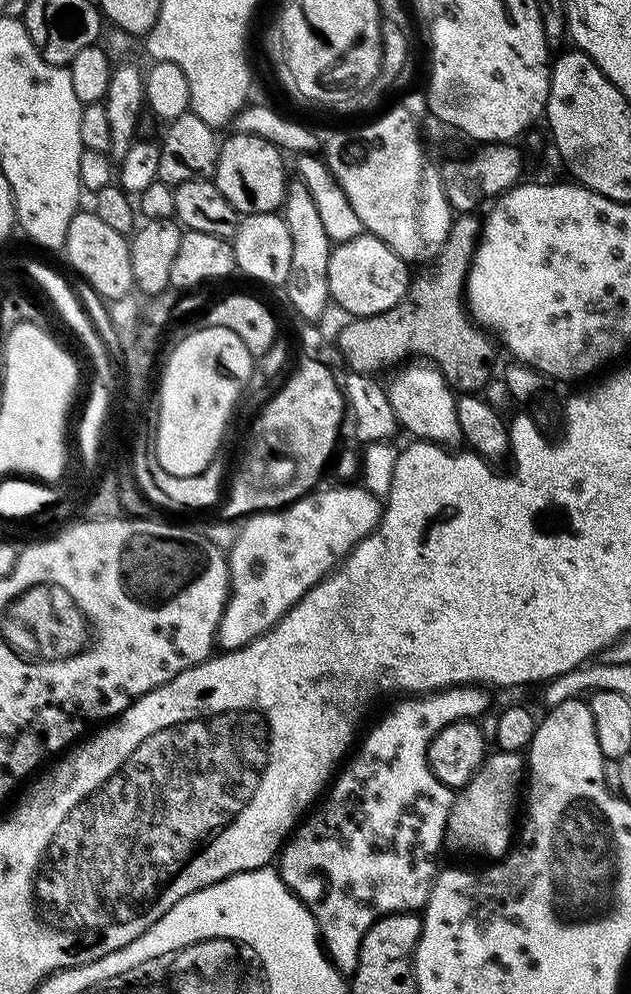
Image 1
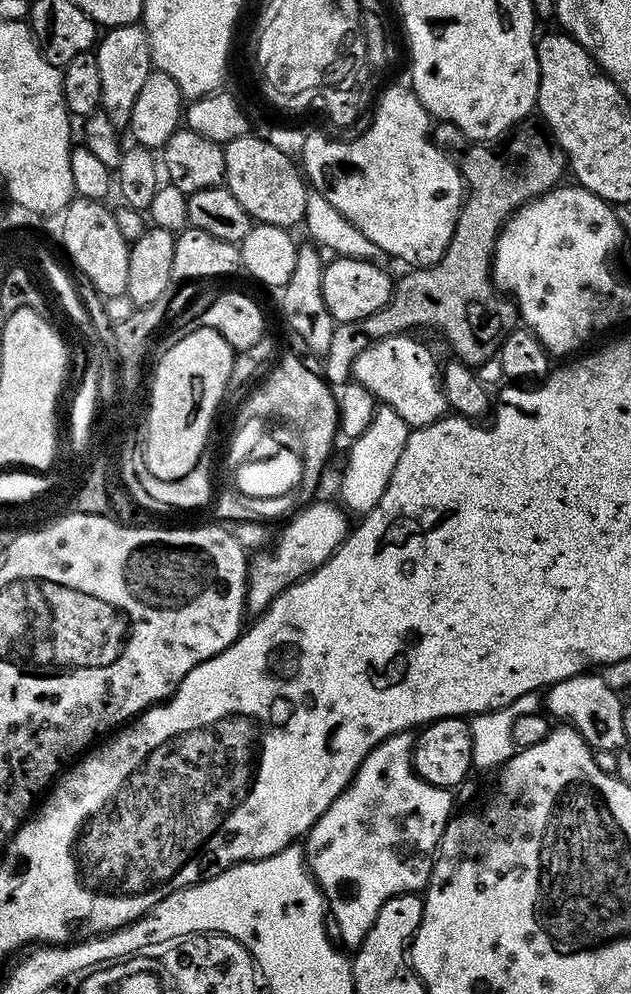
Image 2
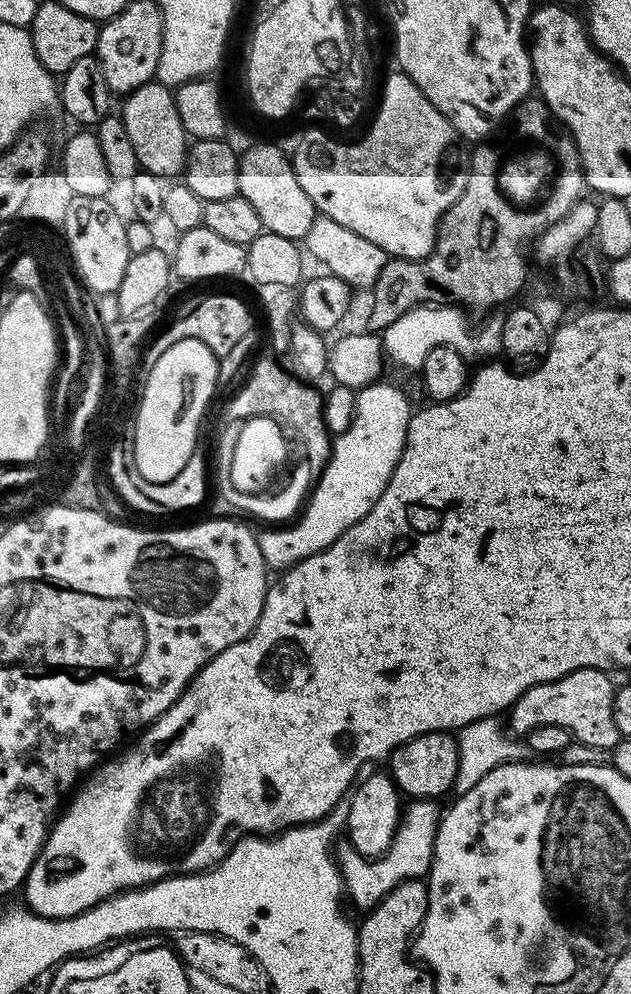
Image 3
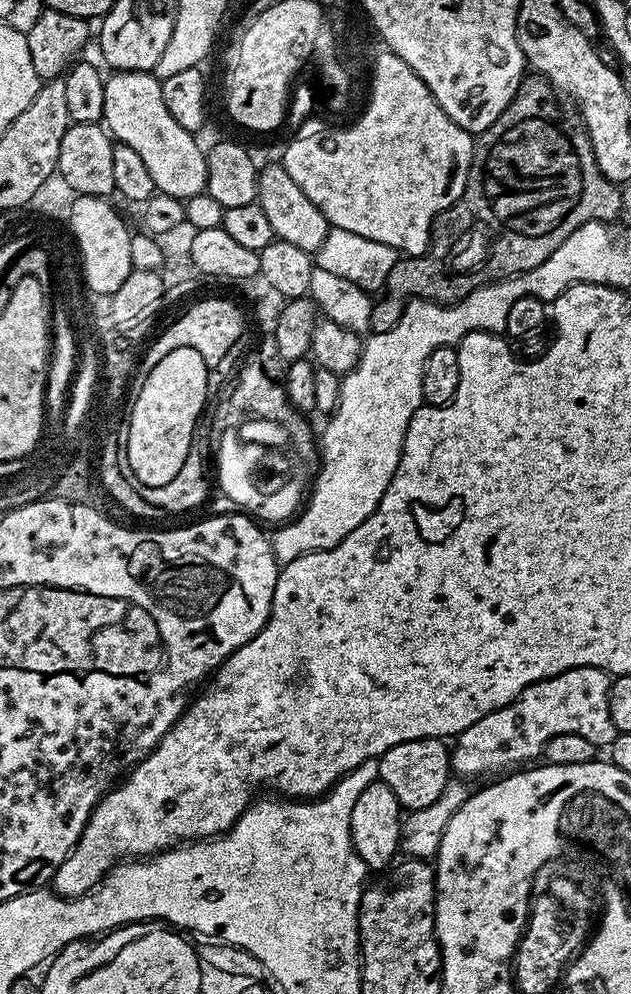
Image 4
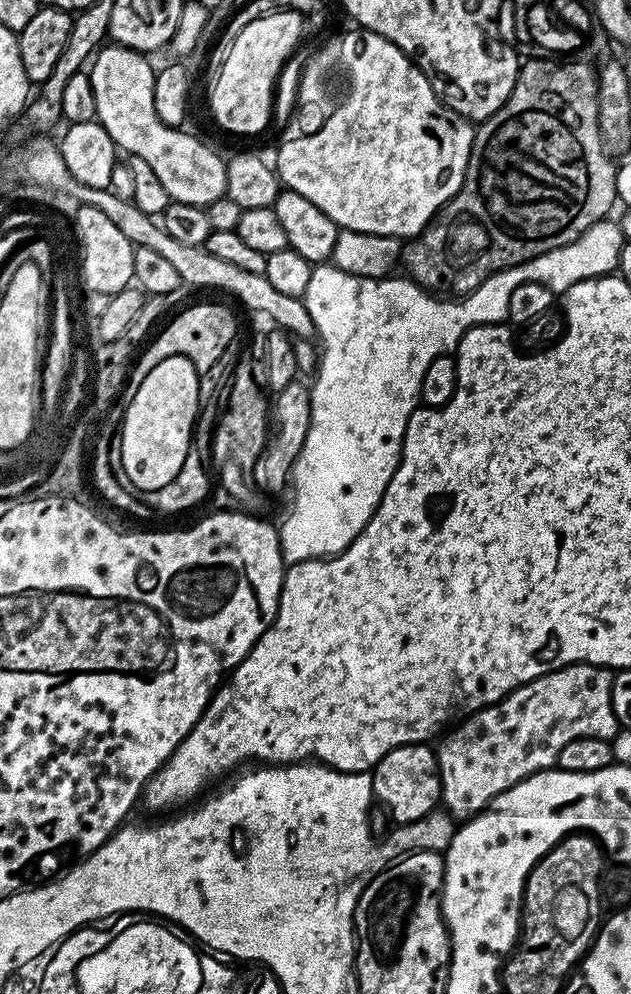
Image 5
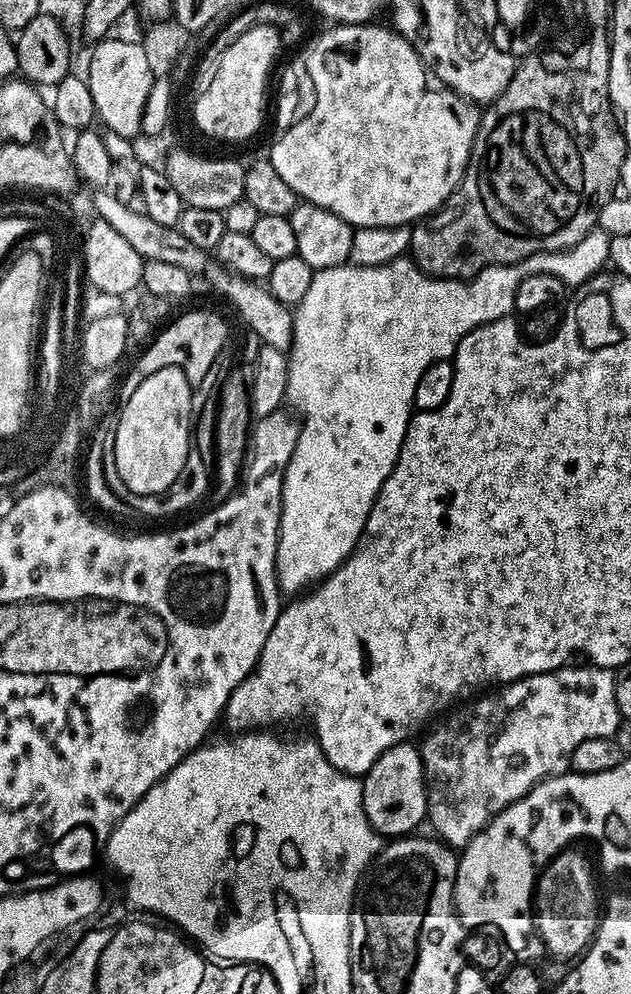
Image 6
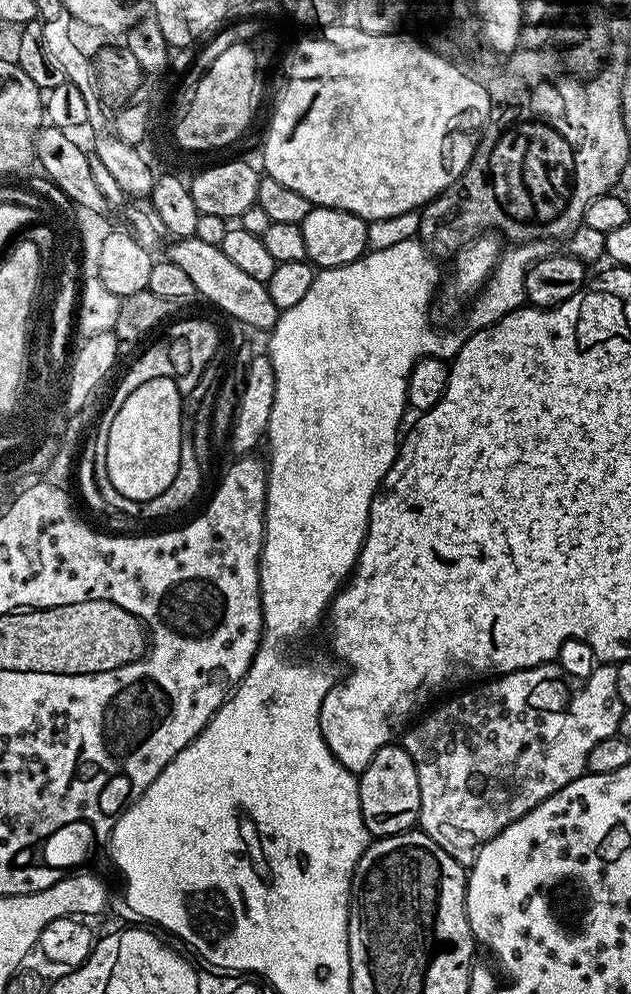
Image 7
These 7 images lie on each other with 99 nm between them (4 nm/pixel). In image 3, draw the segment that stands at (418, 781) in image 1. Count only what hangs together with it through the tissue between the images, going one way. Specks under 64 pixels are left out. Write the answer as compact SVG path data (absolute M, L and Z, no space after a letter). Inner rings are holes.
M413 799L412 804L403 809L396 832L393 834L392 841L389 848L376 857L376 859L368 859L358 852L358 850L351 846L344 846L341 850L340 856L338 852L338 867L340 870L340 878L342 881L343 891L363 910L371 910L375 908L378 901L386 895L390 890L394 890L394 886L398 886L407 880L419 880L427 877L428 871L432 869L432 851L436 845L436 831L440 825L440 817L442 815L441 809L436 809L437 806L430 800Z

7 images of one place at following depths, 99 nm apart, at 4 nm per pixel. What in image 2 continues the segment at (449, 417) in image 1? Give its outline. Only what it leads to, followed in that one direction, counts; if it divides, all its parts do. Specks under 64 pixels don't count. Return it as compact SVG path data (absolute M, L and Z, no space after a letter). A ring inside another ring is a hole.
M401 334L399 336L384 336L378 341L369 343L361 347L360 353L354 358L352 363L351 379L357 384L366 386L370 394L381 405L390 407L402 422L406 422L409 429L421 428L427 424L443 418L449 411L448 403L444 397L444 386L440 382L441 365L436 365L436 356L424 344L419 344L415 340L415 335Z

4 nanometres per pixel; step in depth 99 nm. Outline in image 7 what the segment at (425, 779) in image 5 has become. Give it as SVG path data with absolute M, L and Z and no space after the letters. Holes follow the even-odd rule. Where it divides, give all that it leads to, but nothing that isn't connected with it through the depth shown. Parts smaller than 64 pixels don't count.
M403 743L388 744L374 754L370 766L358 777L358 799L362 806L364 827L373 837L397 836L413 831L420 824L420 787L418 770Z

